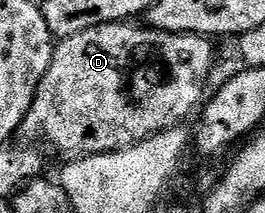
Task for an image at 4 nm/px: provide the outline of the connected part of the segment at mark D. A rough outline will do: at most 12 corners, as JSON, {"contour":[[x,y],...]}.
{"contour":[[141,23],[57,40],[19,136],[65,162],[201,104],[213,42]]}

